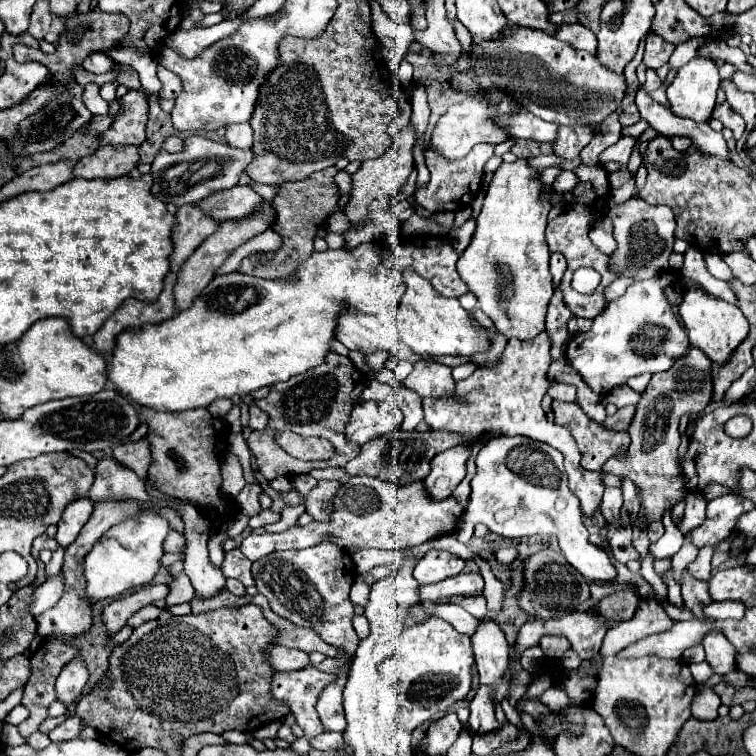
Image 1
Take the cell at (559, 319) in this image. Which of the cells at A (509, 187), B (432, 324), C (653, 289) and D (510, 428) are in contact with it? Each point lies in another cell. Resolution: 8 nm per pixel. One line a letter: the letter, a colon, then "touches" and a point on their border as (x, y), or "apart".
A: touches (546, 309)
B: apart
C: touches (567, 344)
D: touches (549, 344)

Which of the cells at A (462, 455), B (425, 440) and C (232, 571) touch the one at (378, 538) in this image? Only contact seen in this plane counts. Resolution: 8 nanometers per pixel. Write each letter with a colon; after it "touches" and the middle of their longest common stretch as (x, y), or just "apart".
A: touches (430, 496)
B: touches (383, 480)
C: touches (245, 556)

